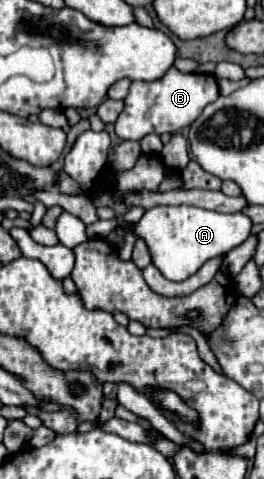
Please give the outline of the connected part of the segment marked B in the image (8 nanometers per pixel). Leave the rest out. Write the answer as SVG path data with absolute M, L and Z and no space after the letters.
M176 66L152 82L132 82L130 94L124 100L124 110L116 120L116 134L122 140L142 140L146 134L176 134L182 128L190 126L202 110L220 96L218 82L214 74L192 72L184 74Z

